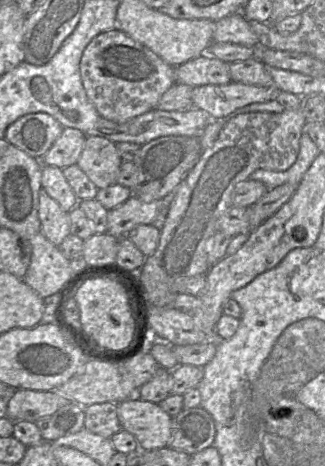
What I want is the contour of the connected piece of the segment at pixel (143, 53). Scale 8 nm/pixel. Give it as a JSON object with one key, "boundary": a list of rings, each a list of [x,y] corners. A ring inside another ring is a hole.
{"boundary":[[[115,27],[98,34],[86,46],[80,61],[80,76],[87,97],[97,112],[105,119],[121,124],[156,109],[161,96],[175,84],[174,68],[150,49]]]}

